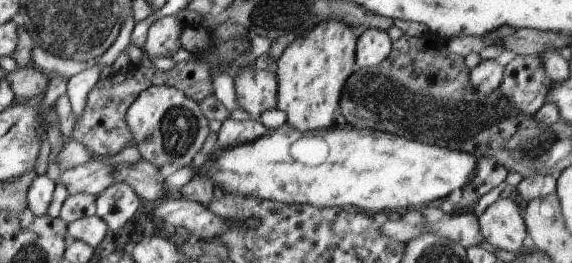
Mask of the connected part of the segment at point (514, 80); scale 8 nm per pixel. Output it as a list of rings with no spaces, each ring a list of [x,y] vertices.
[[[517,55],[504,67],[500,84],[497,90],[503,98],[507,98],[513,103],[515,110],[519,110],[521,116],[532,117],[543,103],[545,103],[545,94],[549,88],[550,81],[545,76],[545,70],[541,64],[539,55]]]

